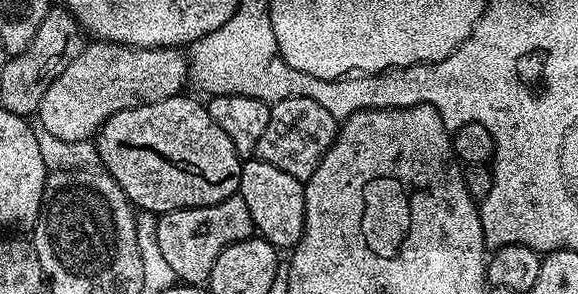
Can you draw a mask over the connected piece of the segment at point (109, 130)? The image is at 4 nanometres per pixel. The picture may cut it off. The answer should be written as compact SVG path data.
M187 96L170 97L161 99L161 103L117 111L117 115L110 117L99 128L94 138L102 168L110 173L136 210L162 215L174 209L221 203L226 197L234 197L239 192L239 176L243 166L239 152L233 143L229 143L229 135L213 123L206 104Z

